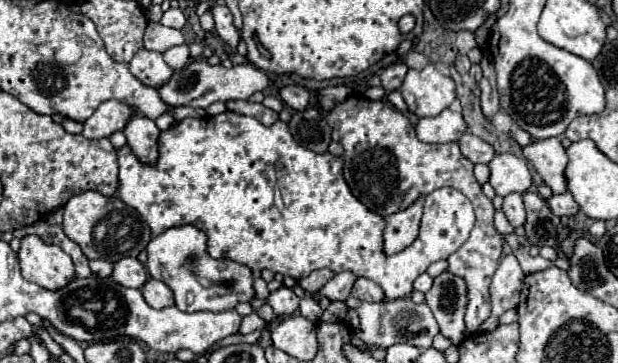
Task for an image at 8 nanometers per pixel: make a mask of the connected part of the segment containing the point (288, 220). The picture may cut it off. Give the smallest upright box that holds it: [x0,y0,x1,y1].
[117,112,475,300]

